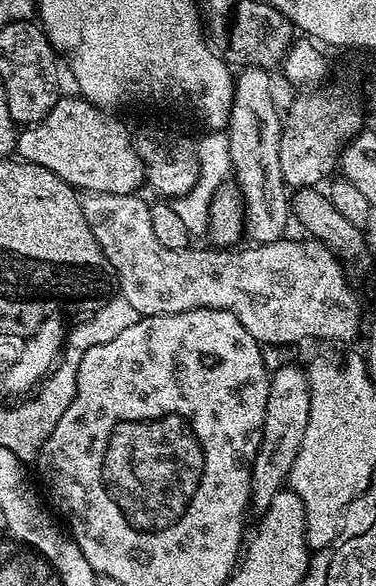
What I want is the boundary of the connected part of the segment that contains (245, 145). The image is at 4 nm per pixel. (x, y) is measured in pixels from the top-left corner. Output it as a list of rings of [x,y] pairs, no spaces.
[[[242,68],[234,78],[232,111],[227,136],[231,151],[232,176],[243,197],[243,209],[271,211],[271,203],[283,203],[283,189],[279,162],[282,138],[282,114],[273,101],[270,72],[261,68]]]

